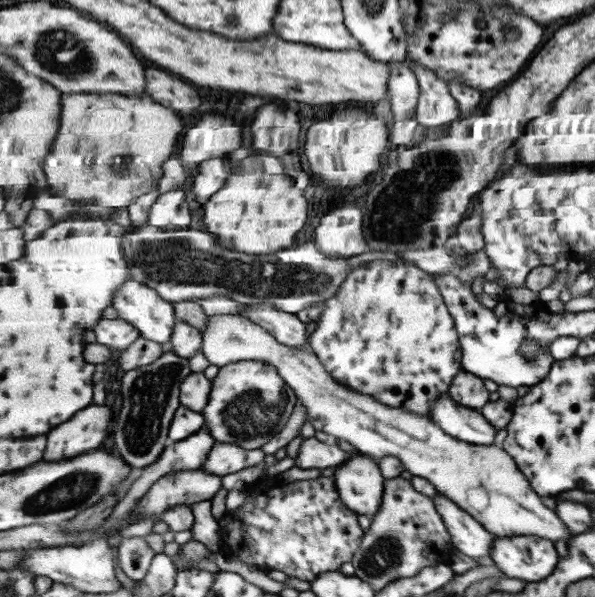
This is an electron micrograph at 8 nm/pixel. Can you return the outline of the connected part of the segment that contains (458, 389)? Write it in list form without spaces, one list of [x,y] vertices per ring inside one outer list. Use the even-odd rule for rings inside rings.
[[[463,370],[455,377],[450,395],[460,405],[480,410],[490,401],[490,391],[486,388],[483,377],[468,370]]]

